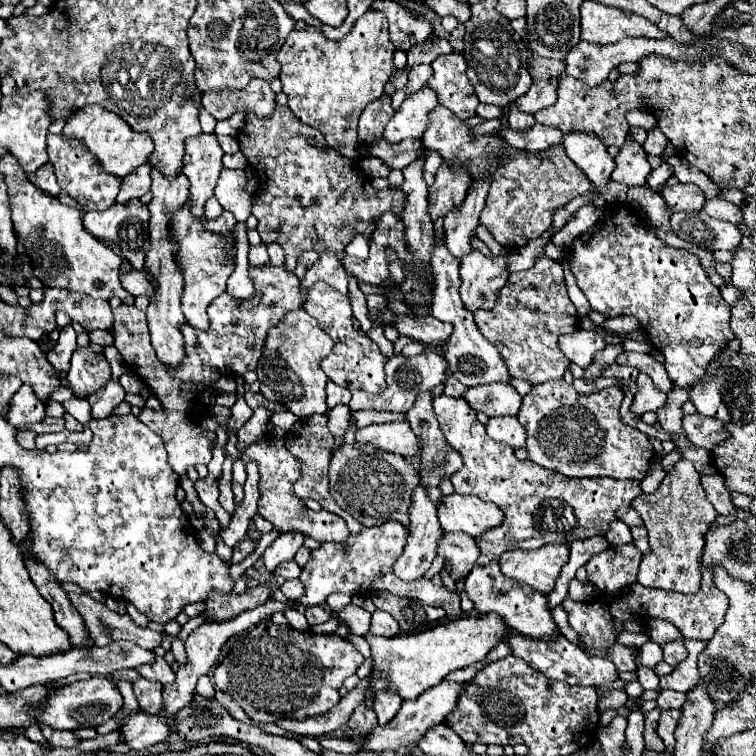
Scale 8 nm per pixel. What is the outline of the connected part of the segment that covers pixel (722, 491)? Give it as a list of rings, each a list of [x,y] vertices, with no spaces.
[[[718,471],[700,475],[700,485],[702,485],[704,491],[706,491],[706,499],[712,503],[712,507],[714,507],[720,515],[728,515],[728,513],[734,513],[734,511],[736,511],[736,507],[734,507],[732,501],[730,501],[730,493],[726,491],[724,477],[720,477]]]

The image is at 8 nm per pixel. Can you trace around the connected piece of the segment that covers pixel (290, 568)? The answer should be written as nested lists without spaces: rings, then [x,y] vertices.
[[[286,561],[286,563],[280,563],[280,567],[276,569],[276,575],[282,579],[296,579],[300,575],[300,571],[302,569],[294,561]]]

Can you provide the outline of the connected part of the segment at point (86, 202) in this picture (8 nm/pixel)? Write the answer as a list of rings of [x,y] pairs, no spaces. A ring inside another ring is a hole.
[[[48,135],[48,157],[62,191],[76,199],[86,211],[104,209],[116,201],[116,195],[120,191],[120,179],[108,175],[106,171],[100,171],[100,167],[96,167],[96,163],[92,163],[92,159],[88,159],[88,155],[84,155],[84,151],[76,147],[76,143],[68,143],[64,135]]]

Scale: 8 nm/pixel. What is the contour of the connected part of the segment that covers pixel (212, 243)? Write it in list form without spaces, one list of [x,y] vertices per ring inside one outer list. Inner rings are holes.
[[[188,203],[180,211],[176,211],[176,215],[172,215],[172,231],[180,243],[180,265],[186,271],[184,293],[182,293],[184,317],[192,327],[208,331],[210,321],[208,321],[206,309],[216,297],[220,297],[226,291],[226,281],[228,281],[230,273],[234,271],[234,265],[222,253],[222,247],[224,247],[224,243],[234,243],[234,239],[216,235],[216,233],[208,233],[204,229],[204,221],[206,221],[206,217],[192,219],[192,213],[188,211]]]

